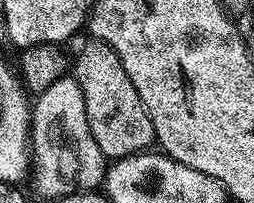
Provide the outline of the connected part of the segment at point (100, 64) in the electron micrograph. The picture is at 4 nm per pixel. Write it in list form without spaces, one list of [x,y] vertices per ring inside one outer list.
[[[89,40],[89,43],[75,54],[75,77],[79,86],[83,88],[83,104],[87,108],[87,124],[91,124],[91,136],[95,136],[95,144],[99,144],[106,159],[129,157],[132,154],[148,151],[154,145],[151,116],[143,100],[139,100],[139,92],[135,84],[131,84],[131,76],[127,76],[127,71],[123,68],[123,60],[119,60],[115,48],[111,48],[105,42]]]

